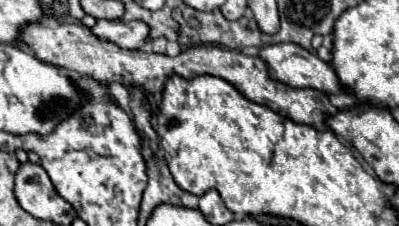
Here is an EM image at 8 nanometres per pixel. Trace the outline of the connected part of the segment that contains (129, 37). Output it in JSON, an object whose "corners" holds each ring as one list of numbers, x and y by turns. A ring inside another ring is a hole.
{"corners":[[97,20,97,24,91,28,91,34,95,34,97,38,107,38,107,42,115,42,119,48,135,50,149,36,149,28,139,20]]}

